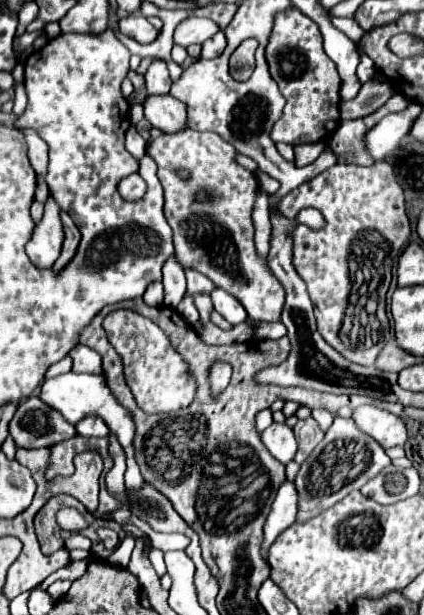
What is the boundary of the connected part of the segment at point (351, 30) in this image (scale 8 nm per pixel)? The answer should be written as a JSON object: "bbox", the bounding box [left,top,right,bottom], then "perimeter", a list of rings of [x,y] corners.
{"bbox":[331,17,365,41],"perimeter":[[[333,17],[331,23],[333,23],[339,31],[343,31],[351,41],[359,39],[359,37],[365,33],[365,31],[359,27],[359,23],[355,23],[355,19],[352,18]]]}

